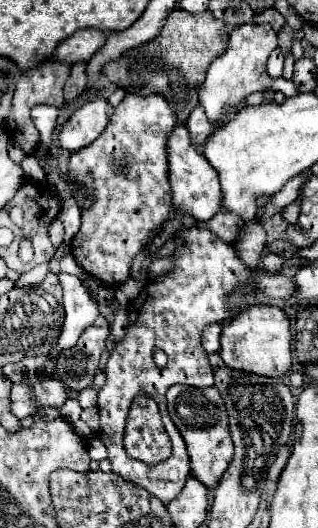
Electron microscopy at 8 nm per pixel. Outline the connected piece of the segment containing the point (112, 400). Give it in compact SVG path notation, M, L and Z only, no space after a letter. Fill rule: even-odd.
M182 229L180 237L186 241L184 247L174 251L176 265L174 269L156 279L156 285L146 283L140 293L140 307L128 305L128 333L108 357L106 363L106 383L98 395L98 413L100 413L100 439L108 447L108 459L112 463L112 471L144 487L148 493L158 497L162 503L172 501L182 491L188 475L190 461L186 457L186 445L182 435L174 427L172 419L166 411L166 391L174 383L186 383L198 389L214 385L214 373L208 363L208 355L200 345L202 329L210 323L224 323L234 318L240 309L228 309L226 295L232 293L242 281L250 281L252 271L238 259L234 247L224 243L220 237L210 233L208 229ZM154 349L162 349L168 355L168 365L160 369L154 363ZM138 395L150 395L162 413L162 423L172 441L172 457L160 461L158 465L146 465L144 461L132 459L124 449L124 425L126 415L130 411L132 401Z

